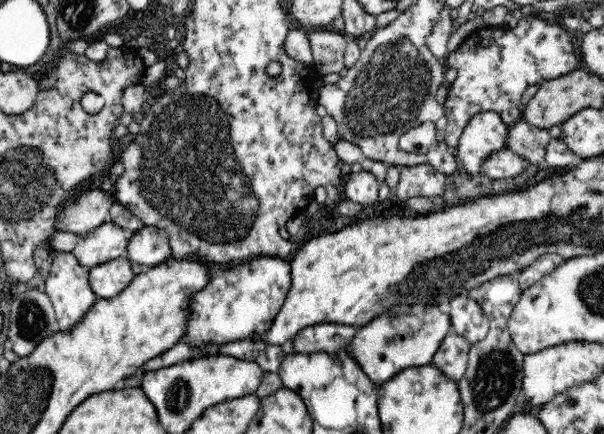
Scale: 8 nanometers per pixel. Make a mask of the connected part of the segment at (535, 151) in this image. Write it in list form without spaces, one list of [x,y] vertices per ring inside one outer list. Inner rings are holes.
[[[521,119],[509,127],[507,147],[529,161],[544,165],[546,147],[552,137],[548,129],[540,129]]]

